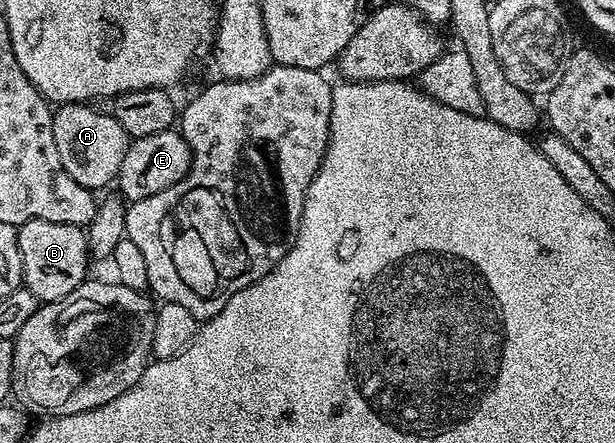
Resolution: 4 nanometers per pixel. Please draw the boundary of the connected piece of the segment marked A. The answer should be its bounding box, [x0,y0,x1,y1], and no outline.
[53,103,128,191]

